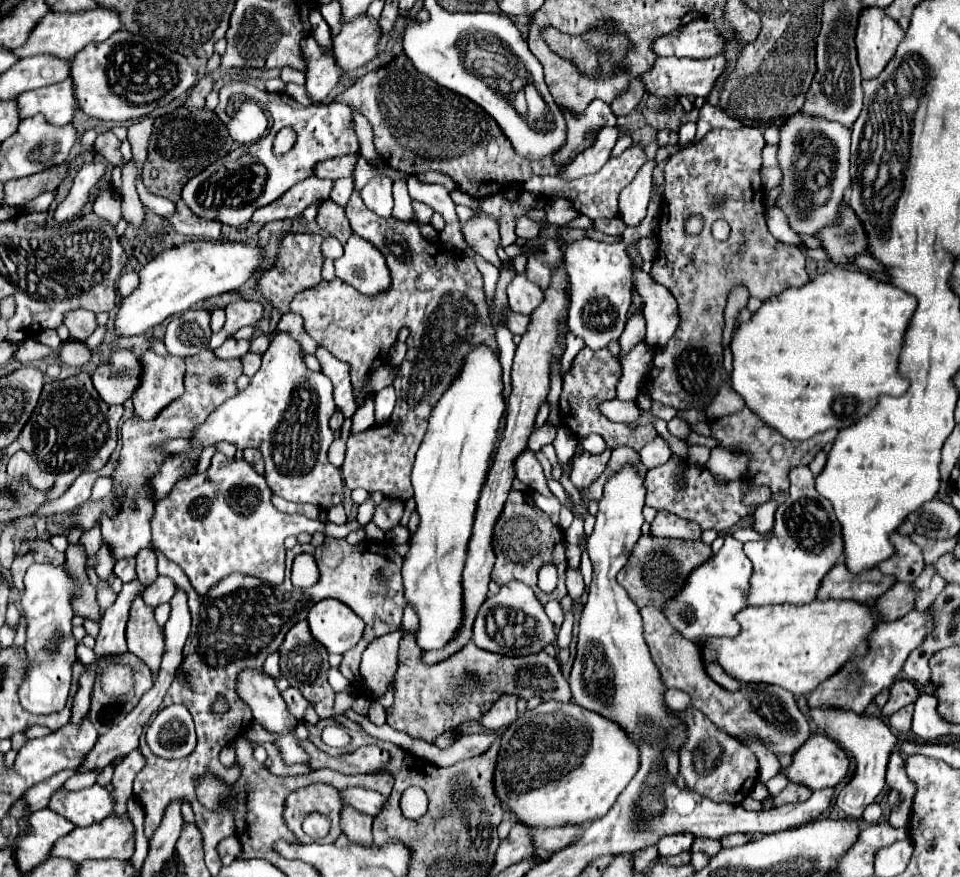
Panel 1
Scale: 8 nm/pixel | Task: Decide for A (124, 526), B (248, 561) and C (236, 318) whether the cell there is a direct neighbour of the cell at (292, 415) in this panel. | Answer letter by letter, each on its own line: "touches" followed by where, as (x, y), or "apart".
A: touches (212, 412)
B: touches (173, 486)
C: apart

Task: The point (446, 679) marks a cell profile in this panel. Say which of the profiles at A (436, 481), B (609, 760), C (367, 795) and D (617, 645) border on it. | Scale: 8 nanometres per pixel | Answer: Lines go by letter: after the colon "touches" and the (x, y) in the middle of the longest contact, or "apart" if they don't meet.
A: touches (416, 642)
B: touches (557, 700)
C: apart
D: touches (570, 689)

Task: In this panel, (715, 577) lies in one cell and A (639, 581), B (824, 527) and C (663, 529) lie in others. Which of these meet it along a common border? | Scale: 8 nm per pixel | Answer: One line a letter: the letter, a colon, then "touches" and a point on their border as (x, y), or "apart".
A: touches (687, 579)
B: touches (751, 572)
C: apart

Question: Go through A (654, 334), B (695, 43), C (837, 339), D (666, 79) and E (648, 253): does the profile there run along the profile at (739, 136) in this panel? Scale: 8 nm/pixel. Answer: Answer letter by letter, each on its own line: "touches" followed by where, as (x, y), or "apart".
A: touches (677, 308)
B: apart
C: touches (793, 287)
D: apart
E: touches (657, 248)

